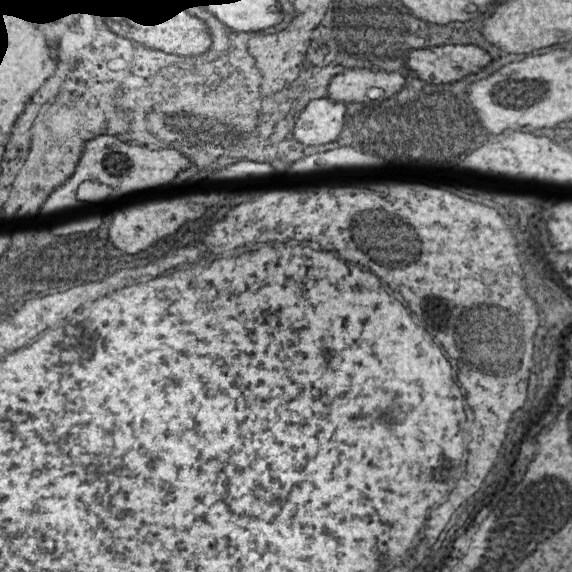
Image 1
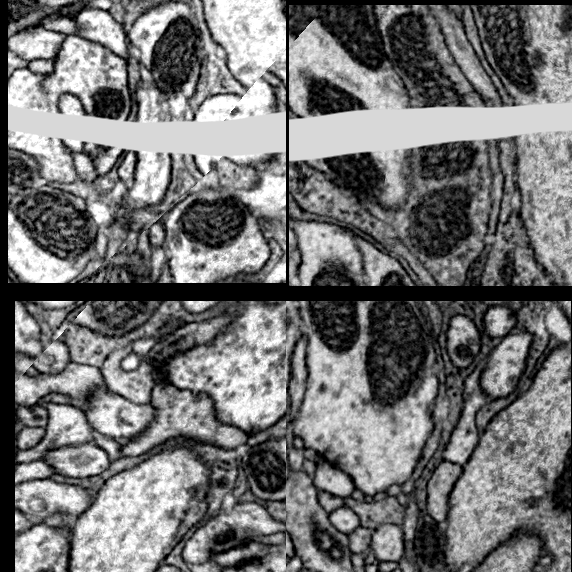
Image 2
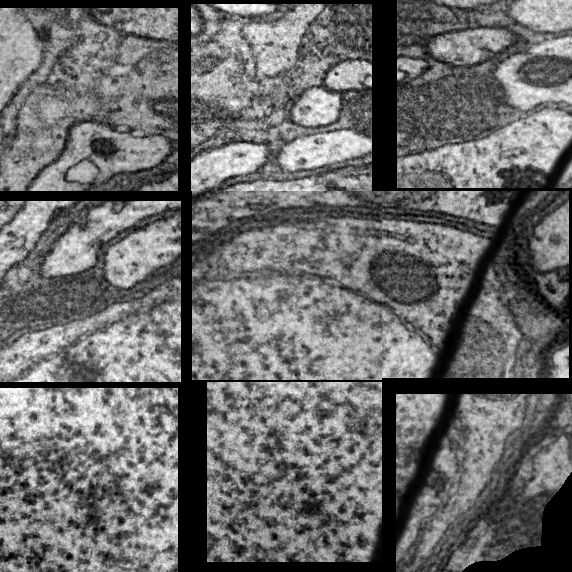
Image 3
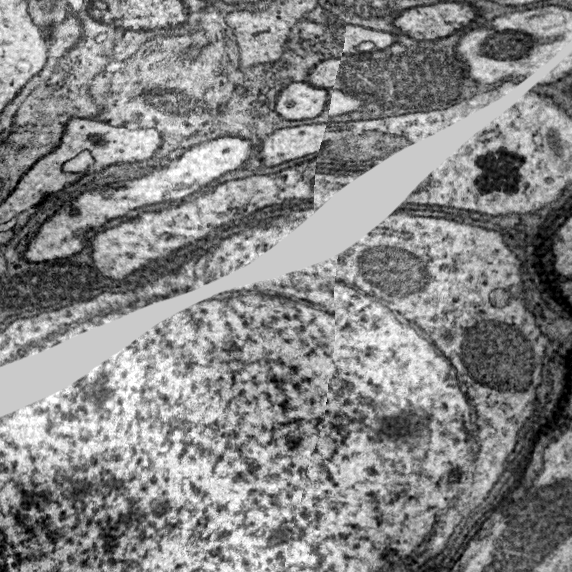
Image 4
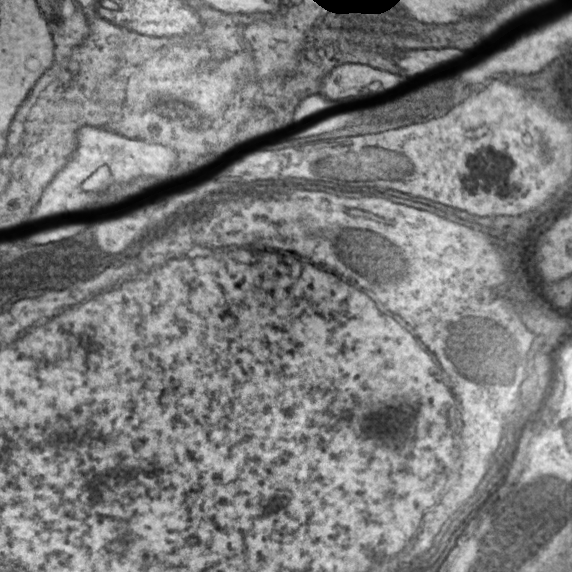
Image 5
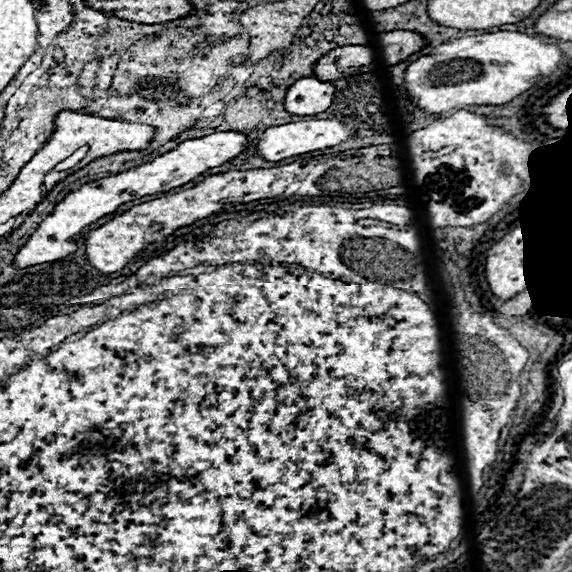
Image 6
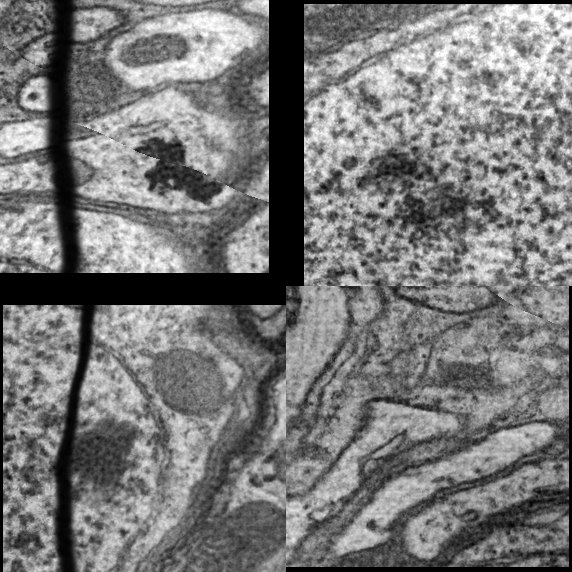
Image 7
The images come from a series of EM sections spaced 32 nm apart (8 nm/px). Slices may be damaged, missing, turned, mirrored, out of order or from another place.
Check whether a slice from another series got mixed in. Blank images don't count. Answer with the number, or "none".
2

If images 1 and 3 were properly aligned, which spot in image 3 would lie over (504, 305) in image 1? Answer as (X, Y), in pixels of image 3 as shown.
(484, 318)

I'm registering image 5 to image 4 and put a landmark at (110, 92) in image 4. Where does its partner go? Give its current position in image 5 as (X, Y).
(125, 99)

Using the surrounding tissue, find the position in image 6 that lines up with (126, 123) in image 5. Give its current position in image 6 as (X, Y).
(111, 106)

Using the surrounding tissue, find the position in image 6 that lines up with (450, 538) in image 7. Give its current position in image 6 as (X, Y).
(134, 250)

